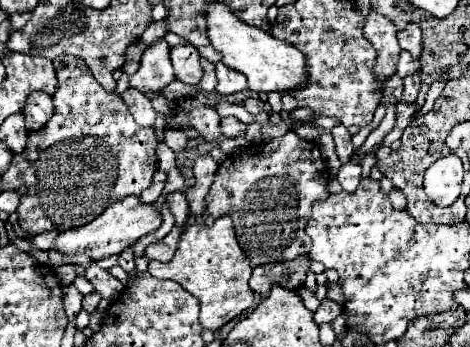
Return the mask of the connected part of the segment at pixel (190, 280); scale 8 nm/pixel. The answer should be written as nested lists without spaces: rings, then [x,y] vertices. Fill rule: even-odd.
[[[220,217],[214,225],[186,225],[174,257],[168,263],[150,261],[148,273],[156,279],[172,279],[190,291],[202,305],[200,323],[210,331],[218,331],[254,305],[254,293],[248,287],[252,277],[250,259],[236,241],[230,217]]]

